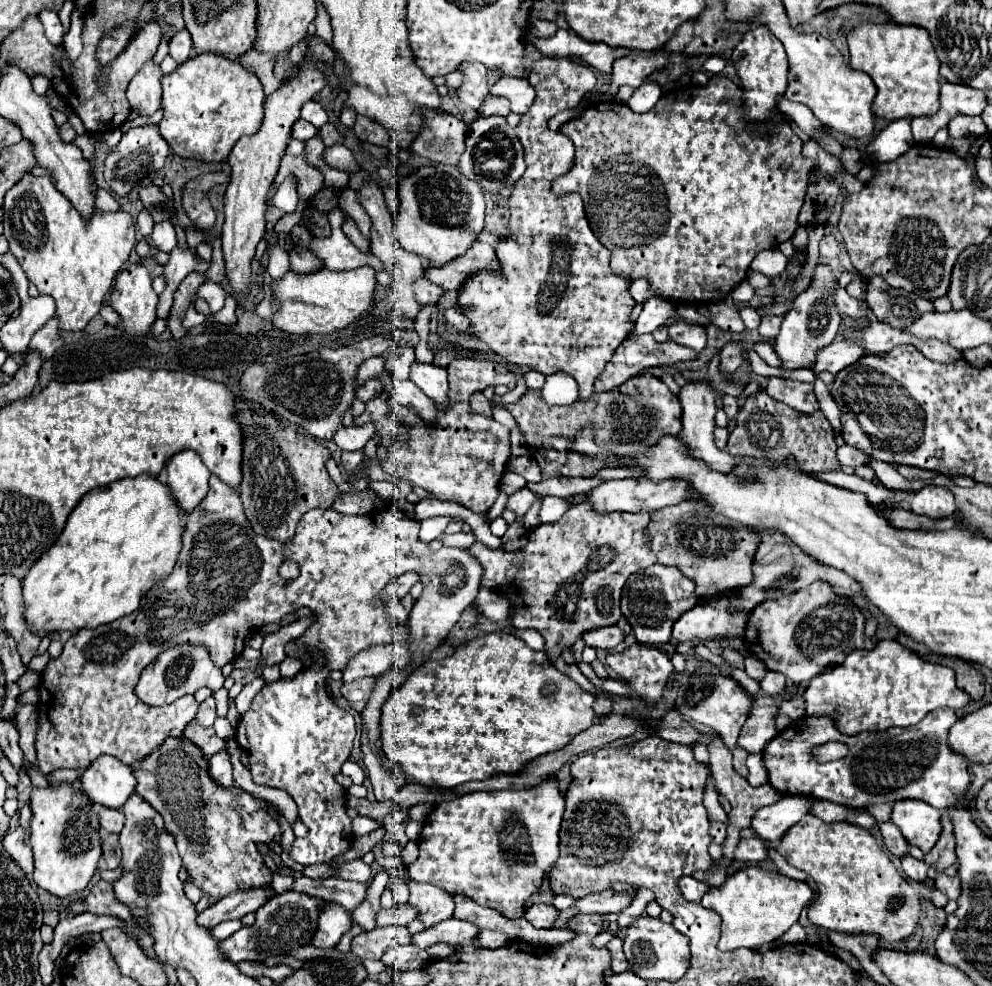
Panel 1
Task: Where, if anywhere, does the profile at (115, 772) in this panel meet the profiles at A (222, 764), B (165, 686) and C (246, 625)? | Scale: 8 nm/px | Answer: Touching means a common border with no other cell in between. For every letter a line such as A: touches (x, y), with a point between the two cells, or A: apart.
A: apart
B: apart
C: touches (110, 755)

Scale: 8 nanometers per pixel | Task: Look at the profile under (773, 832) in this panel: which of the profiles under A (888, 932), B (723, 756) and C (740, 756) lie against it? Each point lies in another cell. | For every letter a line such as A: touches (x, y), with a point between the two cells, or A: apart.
A: touches (791, 828)
B: touches (762, 807)
C: apart

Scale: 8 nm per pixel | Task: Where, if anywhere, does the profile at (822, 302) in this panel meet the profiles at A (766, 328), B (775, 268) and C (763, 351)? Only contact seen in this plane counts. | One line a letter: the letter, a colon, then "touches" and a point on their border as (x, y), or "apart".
A: touches (780, 328)
B: apart
C: touches (776, 356)

